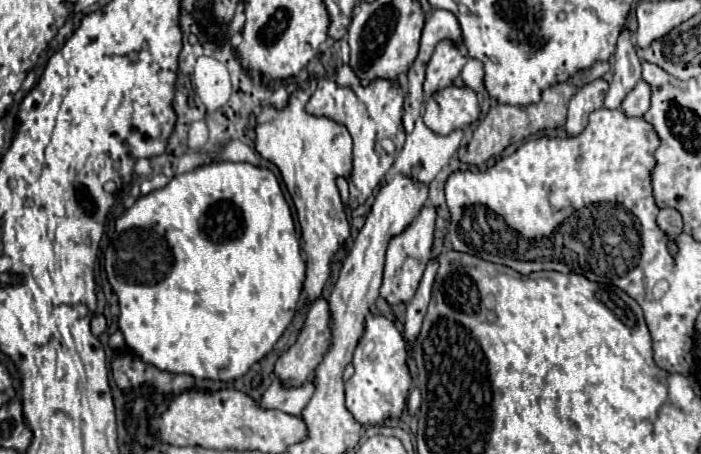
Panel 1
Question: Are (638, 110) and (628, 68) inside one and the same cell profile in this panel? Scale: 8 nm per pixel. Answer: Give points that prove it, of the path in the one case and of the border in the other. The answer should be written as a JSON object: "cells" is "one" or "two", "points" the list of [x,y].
{"cells":"two","points":[[621,108],[624,98],[626,98],[626,96],[632,91],[632,88],[634,88],[634,86],[636,86],[636,84],[642,79]]}

